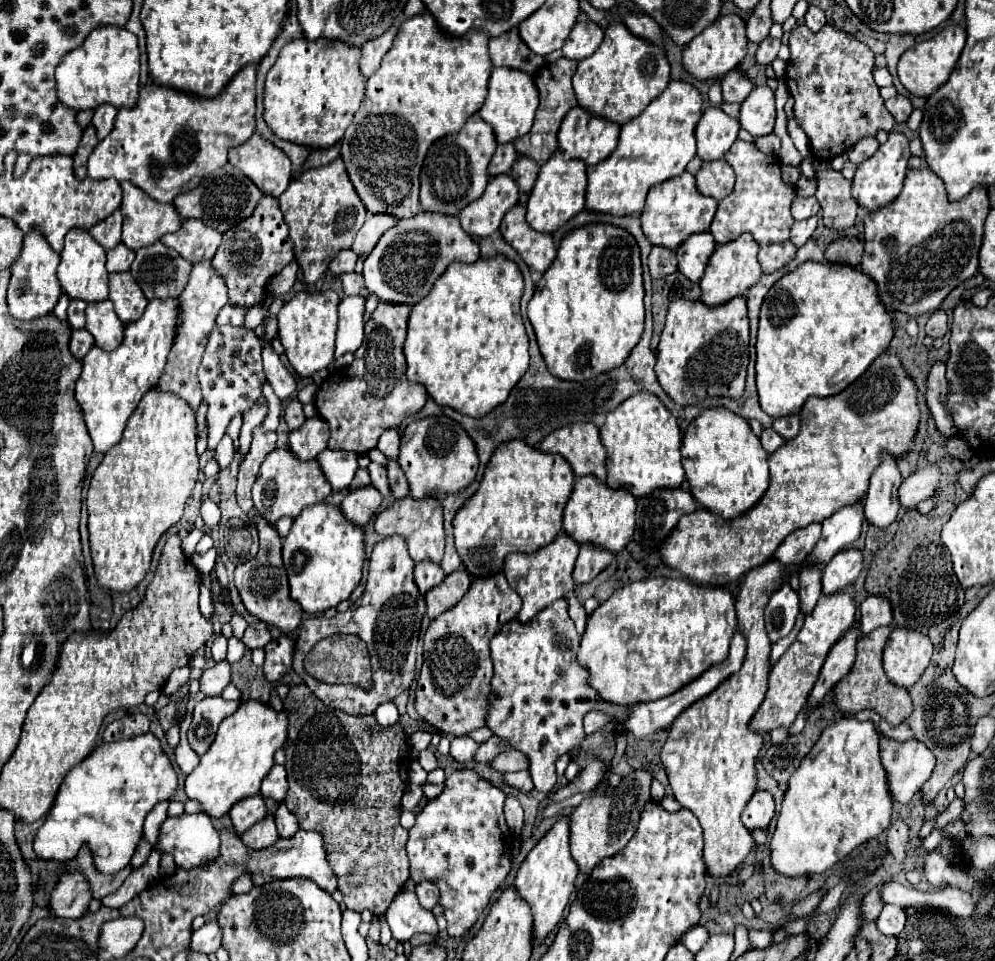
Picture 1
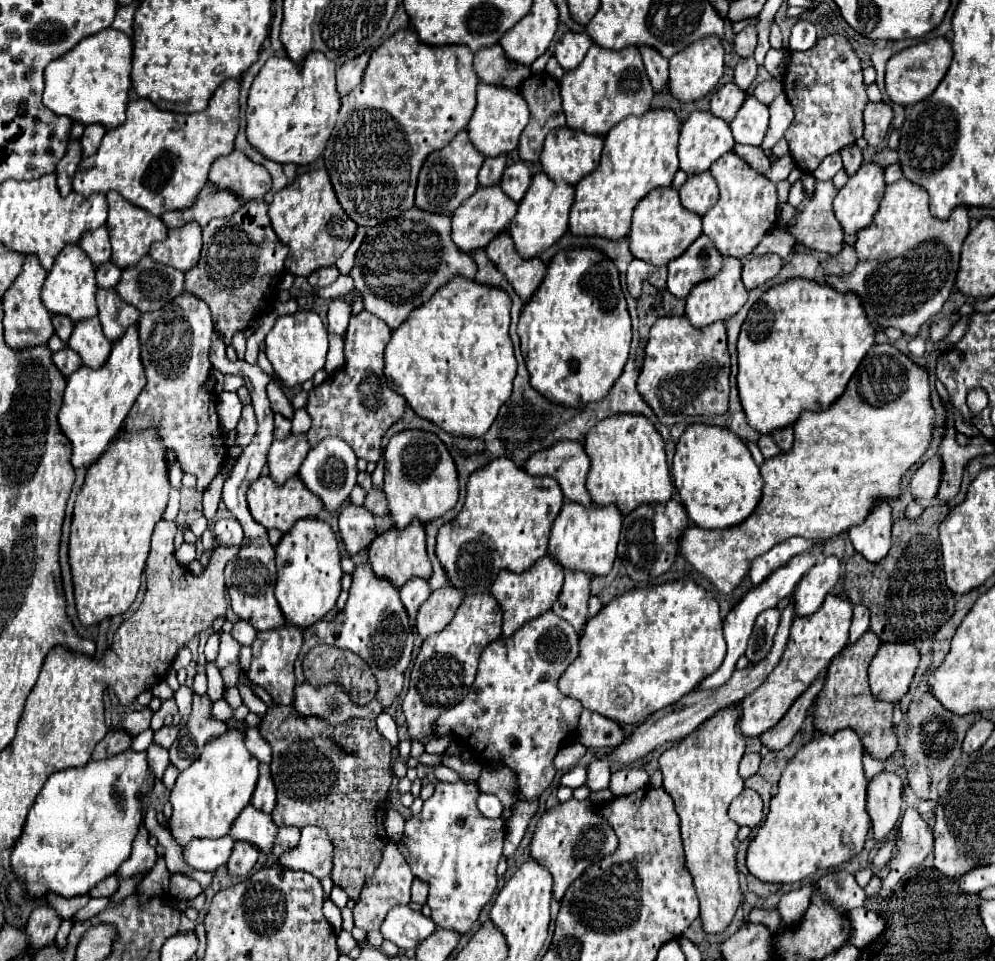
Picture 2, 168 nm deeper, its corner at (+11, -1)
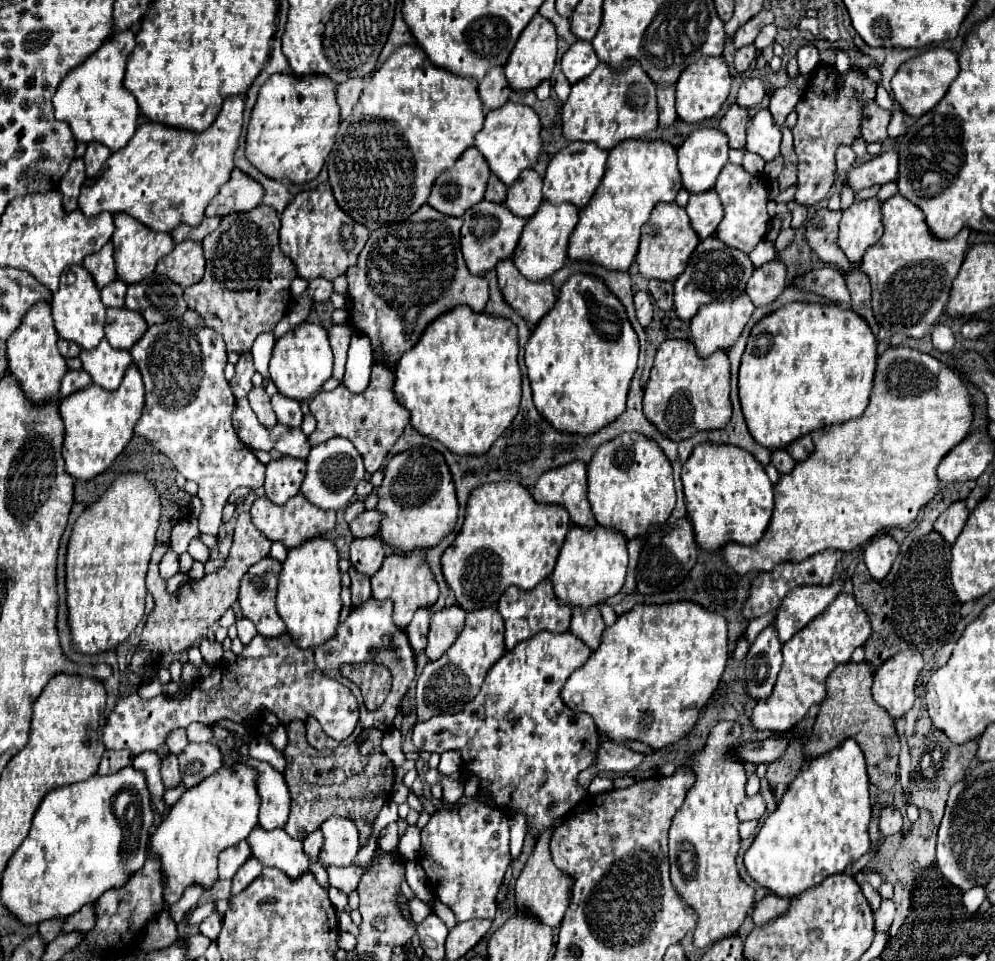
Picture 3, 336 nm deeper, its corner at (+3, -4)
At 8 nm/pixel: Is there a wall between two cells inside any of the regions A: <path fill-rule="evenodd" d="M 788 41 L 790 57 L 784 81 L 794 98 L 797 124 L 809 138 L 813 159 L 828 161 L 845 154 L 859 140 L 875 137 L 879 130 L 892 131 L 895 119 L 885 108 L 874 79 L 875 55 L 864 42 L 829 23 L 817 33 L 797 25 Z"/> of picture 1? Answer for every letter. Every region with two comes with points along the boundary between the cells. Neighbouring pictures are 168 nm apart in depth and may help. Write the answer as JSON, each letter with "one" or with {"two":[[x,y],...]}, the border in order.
{"A":"one"}

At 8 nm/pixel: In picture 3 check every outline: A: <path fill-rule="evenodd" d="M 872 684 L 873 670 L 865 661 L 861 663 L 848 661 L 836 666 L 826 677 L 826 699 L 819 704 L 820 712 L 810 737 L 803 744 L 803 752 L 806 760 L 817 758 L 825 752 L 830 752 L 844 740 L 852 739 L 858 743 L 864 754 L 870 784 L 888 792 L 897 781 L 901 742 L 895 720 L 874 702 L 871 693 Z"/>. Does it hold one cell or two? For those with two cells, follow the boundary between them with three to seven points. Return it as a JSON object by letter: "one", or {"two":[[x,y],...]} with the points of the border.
{"A":"one"}

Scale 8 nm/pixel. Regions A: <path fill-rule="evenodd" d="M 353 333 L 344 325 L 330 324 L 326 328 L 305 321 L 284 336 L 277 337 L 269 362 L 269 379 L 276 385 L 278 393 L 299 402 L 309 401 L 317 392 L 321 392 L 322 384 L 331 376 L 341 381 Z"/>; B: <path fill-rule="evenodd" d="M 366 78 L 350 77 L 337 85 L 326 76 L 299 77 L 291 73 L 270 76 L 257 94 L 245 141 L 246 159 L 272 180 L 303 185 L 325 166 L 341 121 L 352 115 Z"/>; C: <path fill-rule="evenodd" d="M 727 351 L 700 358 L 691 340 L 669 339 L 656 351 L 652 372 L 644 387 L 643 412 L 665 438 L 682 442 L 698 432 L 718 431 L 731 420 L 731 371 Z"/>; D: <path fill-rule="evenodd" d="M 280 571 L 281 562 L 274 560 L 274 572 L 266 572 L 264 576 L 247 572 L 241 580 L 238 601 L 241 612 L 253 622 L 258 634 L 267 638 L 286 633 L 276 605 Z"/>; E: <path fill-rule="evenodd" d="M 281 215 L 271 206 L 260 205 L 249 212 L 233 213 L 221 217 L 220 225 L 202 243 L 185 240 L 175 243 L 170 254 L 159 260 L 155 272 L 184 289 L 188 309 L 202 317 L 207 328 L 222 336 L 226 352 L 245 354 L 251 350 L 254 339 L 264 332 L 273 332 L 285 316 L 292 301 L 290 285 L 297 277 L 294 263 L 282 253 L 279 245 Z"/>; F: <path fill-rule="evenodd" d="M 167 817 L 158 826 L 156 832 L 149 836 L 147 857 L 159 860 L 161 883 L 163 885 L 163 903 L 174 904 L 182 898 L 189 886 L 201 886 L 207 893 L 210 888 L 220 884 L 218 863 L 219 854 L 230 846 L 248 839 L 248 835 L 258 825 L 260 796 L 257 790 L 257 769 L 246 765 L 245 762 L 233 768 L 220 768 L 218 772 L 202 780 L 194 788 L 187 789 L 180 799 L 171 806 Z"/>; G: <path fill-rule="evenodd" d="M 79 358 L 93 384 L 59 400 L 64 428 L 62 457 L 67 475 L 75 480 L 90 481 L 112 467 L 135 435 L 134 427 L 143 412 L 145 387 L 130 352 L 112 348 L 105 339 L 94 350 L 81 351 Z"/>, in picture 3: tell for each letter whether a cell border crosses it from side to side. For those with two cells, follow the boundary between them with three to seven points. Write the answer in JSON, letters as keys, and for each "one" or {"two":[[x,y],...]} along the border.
{"A":{"two":[[327,328],[327,339],[332,352],[333,375]]},"B":{"two":[[337,85],[335,87],[335,97],[341,120]]},"C":"one","D":"one","E":{"two":[[202,243],[201,248],[204,256],[202,277],[184,289]]},"F":"one","G":{"two":[[132,365],[126,370],[119,386],[113,391],[105,391],[99,385],[93,383]]}}

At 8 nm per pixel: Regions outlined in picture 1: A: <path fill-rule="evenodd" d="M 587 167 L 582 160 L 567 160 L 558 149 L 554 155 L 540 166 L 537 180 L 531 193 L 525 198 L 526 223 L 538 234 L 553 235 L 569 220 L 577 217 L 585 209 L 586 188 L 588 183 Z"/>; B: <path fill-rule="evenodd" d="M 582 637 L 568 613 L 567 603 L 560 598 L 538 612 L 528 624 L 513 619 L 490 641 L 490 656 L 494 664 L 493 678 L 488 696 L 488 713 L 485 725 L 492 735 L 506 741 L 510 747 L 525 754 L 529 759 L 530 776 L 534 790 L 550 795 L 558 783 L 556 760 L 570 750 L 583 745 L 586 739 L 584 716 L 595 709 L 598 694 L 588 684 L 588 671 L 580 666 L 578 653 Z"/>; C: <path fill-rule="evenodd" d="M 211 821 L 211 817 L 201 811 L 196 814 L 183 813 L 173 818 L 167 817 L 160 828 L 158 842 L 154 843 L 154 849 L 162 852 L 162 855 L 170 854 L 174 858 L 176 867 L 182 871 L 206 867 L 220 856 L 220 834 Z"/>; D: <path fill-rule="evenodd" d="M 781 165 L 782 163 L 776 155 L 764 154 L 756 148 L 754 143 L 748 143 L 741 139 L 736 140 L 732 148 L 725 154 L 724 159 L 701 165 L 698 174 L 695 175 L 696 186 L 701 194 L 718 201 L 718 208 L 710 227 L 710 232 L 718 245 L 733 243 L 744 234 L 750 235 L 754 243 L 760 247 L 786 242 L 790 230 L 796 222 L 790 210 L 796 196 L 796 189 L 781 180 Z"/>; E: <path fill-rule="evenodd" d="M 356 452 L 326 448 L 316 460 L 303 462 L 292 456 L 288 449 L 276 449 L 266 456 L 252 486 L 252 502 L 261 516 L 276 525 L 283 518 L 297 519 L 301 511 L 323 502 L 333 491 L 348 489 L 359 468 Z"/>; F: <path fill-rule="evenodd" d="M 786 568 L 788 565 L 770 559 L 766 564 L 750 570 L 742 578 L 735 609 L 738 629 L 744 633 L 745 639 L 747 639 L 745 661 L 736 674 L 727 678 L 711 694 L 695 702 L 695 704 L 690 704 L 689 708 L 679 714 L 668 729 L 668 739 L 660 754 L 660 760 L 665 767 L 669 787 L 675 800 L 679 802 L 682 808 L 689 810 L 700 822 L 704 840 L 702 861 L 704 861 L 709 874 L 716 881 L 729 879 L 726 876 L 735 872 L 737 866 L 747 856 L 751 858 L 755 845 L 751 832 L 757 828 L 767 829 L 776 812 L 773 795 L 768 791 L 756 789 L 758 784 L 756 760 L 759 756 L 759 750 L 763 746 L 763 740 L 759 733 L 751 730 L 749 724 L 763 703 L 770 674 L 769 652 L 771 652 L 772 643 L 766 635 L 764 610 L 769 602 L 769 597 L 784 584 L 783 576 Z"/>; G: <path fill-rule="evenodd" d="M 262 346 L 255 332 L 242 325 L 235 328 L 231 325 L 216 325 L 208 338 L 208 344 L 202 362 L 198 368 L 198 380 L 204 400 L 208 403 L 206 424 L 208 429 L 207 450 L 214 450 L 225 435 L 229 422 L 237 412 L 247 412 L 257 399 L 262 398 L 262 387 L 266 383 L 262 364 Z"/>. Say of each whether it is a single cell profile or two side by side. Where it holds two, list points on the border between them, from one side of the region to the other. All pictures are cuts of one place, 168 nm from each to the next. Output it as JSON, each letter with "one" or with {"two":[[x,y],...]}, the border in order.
{"A":"one","B":"one","C":"one","D":{"two":[[724,158],[733,172],[734,184],[731,191],[718,201]]},"E":{"two":[[316,460],[324,475],[332,489]]},"F":{"two":[[756,789],[742,808],[739,817],[740,821],[751,831]]},"G":"one"}

